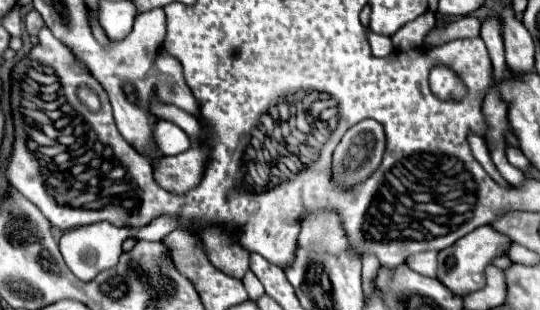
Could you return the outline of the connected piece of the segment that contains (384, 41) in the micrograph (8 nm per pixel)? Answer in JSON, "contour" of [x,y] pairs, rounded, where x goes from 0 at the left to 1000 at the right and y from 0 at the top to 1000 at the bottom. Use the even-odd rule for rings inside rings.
{"contour":[[[680,97],[680,123],[683,123],[691,181],[720,181],[728,168],[728,135],[720,116],[706,116],[706,110],[694,110],[691,97]]]}

